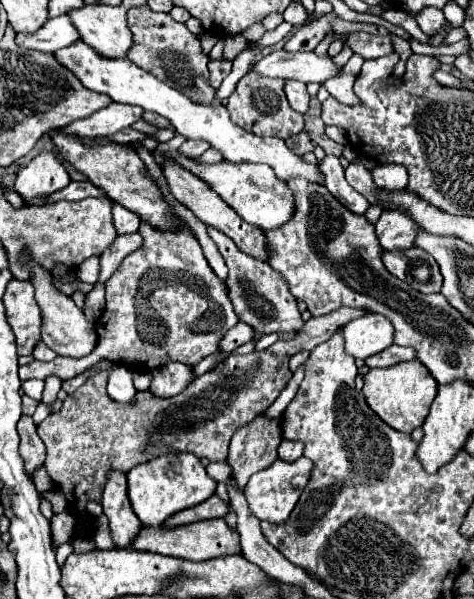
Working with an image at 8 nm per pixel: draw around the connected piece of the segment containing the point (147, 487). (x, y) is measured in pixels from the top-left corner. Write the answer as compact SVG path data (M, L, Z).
M167 453L153 461L139 463L127 473L129 499L135 515L143 525L163 525L167 517L197 503L203 503L215 493L217 481L211 479L201 461L191 453Z

